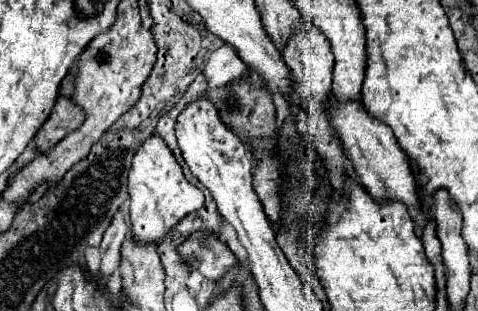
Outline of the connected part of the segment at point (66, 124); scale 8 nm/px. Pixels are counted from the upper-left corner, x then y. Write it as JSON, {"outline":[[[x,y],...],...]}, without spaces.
{"outline":[[[60,96],[50,116],[42,124],[40,132],[36,134],[34,148],[40,152],[48,152],[62,140],[62,136],[76,130],[82,122],[84,122],[84,112],[74,102],[70,102],[66,96]]]}

